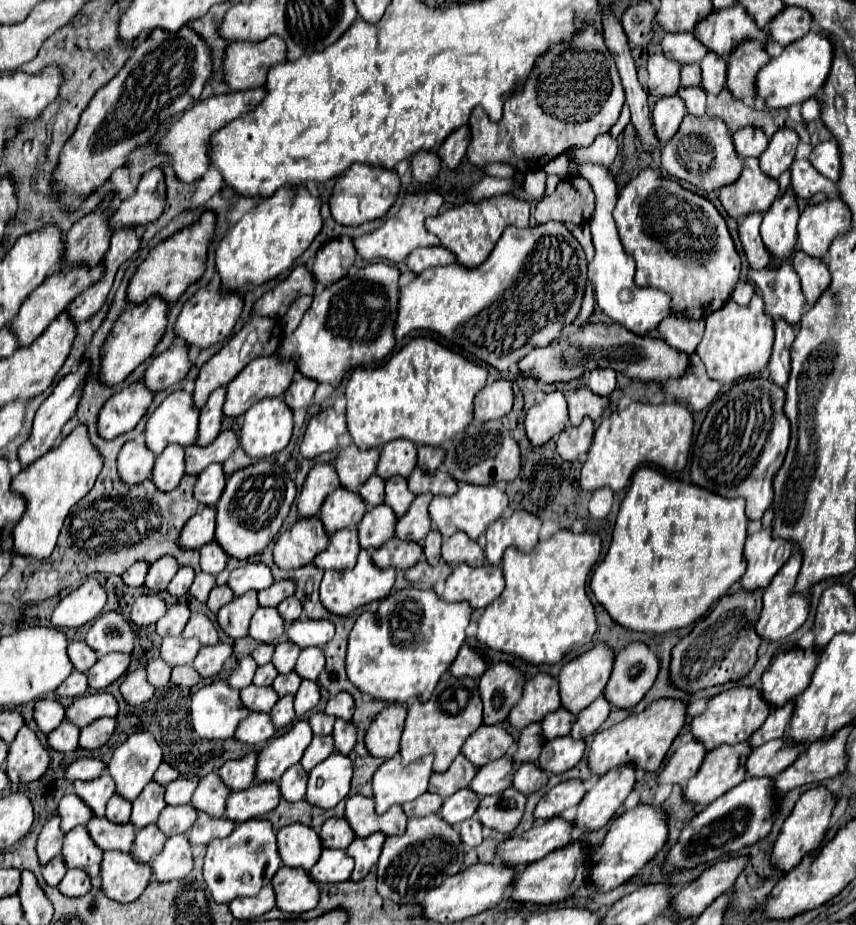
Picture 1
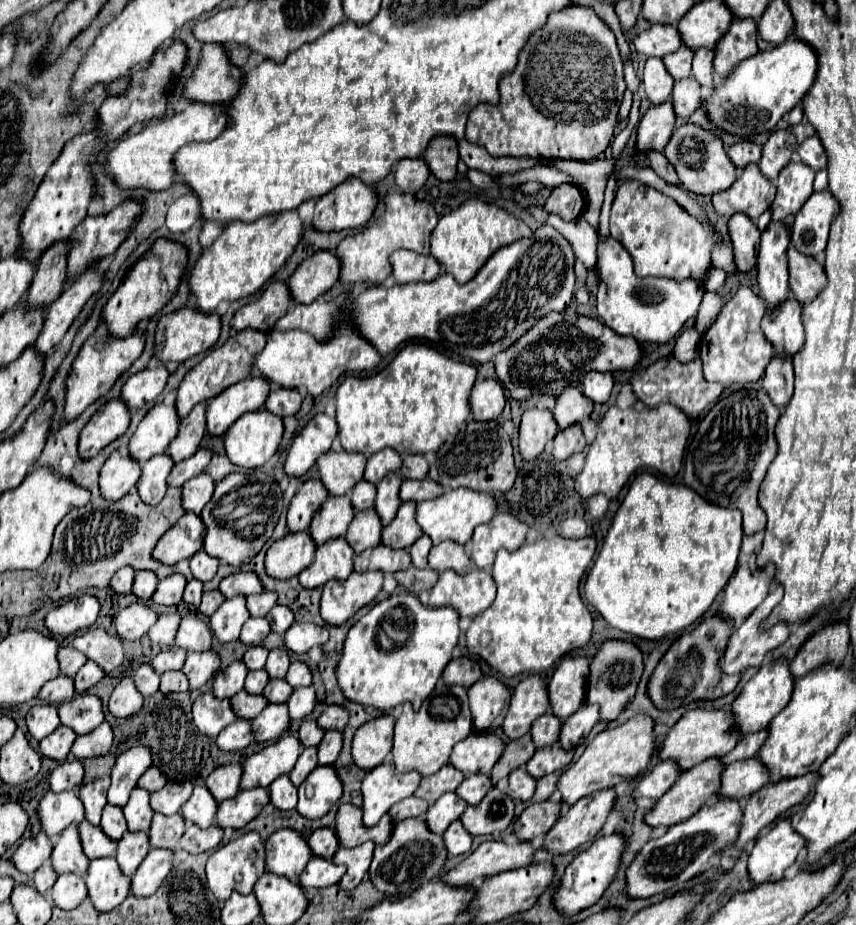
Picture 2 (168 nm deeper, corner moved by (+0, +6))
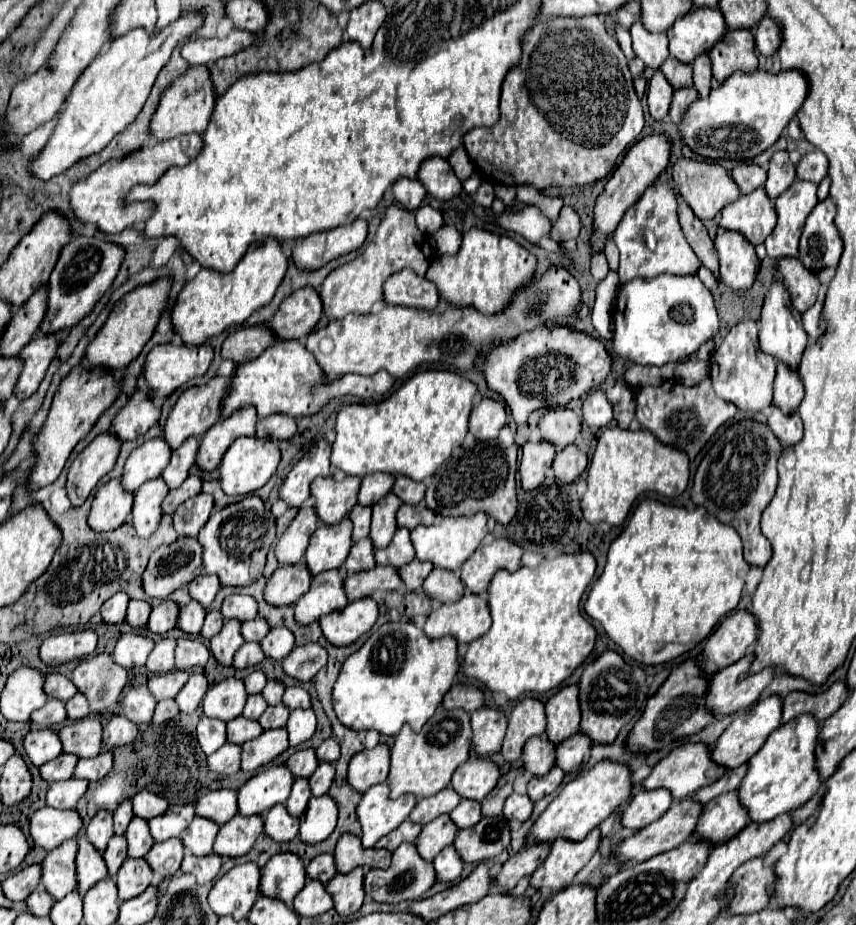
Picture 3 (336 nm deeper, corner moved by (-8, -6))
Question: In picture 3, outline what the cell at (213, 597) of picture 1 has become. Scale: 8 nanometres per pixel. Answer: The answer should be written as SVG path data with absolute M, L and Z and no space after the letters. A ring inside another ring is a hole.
M211 611L207 613L205 617L205 623L203 623L203 629L201 629L201 637L203 639L211 639L213 635L217 635L223 627L223 617L219 611Z

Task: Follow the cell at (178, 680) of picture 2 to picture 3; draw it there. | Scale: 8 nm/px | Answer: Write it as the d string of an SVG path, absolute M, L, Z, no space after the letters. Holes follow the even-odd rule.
M169 699L169 701L159 701L157 707L155 707L155 713L153 713L151 723L153 723L153 725L161 725L163 721L171 721L177 713L179 713L179 707L177 707L177 703L175 703L173 699Z

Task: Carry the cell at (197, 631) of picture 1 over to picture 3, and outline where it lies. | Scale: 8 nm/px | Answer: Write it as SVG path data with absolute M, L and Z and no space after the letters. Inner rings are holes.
M183 637L175 647L175 669L181 671L197 671L203 669L209 661L209 649L191 637Z

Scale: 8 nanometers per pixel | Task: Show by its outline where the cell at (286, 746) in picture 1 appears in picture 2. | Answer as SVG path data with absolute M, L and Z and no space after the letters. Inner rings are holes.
M285 735L259 753L253 753L243 763L241 789L251 789L259 785L269 787L271 781L293 769L299 753L301 741L297 741L297 735Z

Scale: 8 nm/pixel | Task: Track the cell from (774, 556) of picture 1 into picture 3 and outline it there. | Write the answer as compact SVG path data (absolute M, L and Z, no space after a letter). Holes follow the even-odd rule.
M747 611L731 613L705 643L699 667L705 671L705 675L715 675L717 671L745 657L749 647L755 643L755 637L757 621Z

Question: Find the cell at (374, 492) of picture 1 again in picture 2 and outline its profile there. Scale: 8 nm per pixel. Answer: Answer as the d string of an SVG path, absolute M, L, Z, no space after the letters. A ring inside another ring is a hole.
M359 481L353 489L353 497L351 497L351 503L357 511L363 511L363 509L369 509L373 507L373 501L377 497L377 489L371 481Z

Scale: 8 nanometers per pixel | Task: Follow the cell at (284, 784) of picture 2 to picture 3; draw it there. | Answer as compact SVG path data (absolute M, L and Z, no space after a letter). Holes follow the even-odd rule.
M275 805L273 809L269 809L269 813L265 813L263 833L277 843L291 841L299 833L299 819L291 817L285 805Z

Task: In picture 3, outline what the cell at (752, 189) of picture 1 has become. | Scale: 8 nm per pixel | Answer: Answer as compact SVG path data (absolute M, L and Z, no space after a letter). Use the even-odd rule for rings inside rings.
M759 187L749 195L741 195L721 211L719 227L741 233L749 243L759 245L775 229L775 209L767 193Z

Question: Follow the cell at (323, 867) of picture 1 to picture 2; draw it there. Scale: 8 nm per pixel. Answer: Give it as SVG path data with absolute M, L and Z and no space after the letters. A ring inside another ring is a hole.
M313 857L307 863L305 871L301 873L299 883L303 885L303 889L309 889L309 887L321 889L321 887L339 883L343 875L345 875L345 865L335 865L331 859L325 859L325 857Z

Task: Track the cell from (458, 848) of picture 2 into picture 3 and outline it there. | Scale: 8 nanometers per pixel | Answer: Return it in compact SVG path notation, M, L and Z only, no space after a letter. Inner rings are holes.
M453 845L445 847L435 859L433 859L433 869L437 873L437 881L455 881L461 871L463 871L463 861L457 855L457 851L453 849Z

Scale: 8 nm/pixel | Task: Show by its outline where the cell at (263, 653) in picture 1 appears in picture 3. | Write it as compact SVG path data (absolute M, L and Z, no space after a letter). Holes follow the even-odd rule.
M253 671L249 677L245 677L245 689L247 689L247 695L261 693L263 687L265 687L265 683L267 683L265 673L261 673L261 671Z

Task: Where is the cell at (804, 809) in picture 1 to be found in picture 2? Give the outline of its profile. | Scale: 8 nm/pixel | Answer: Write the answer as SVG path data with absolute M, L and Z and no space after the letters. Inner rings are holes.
M793 817L779 819L775 827L755 841L749 855L749 877L753 883L777 881L795 863L805 839L795 831Z

